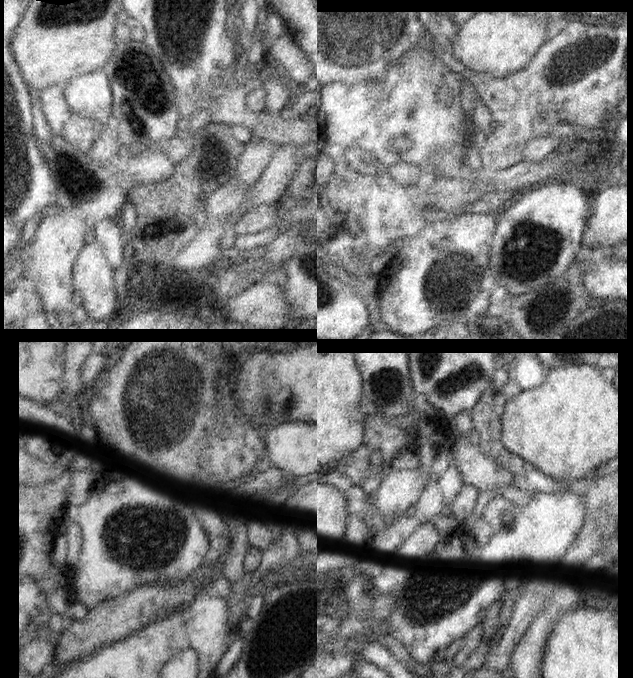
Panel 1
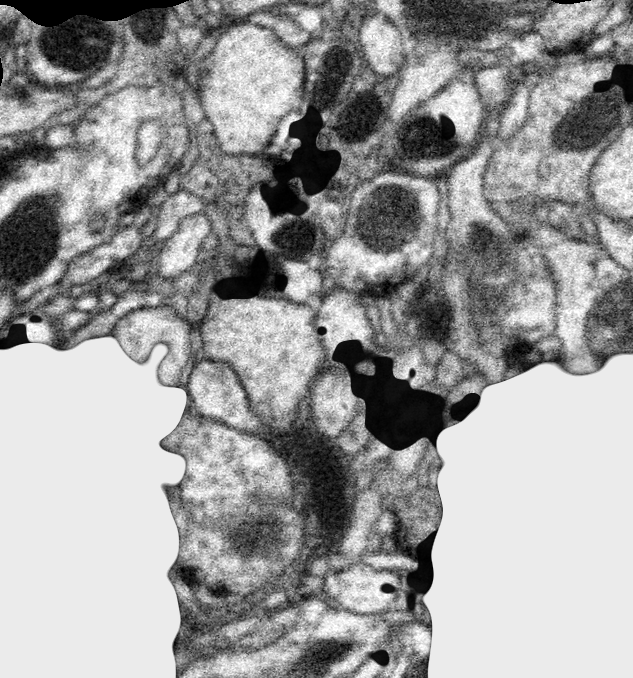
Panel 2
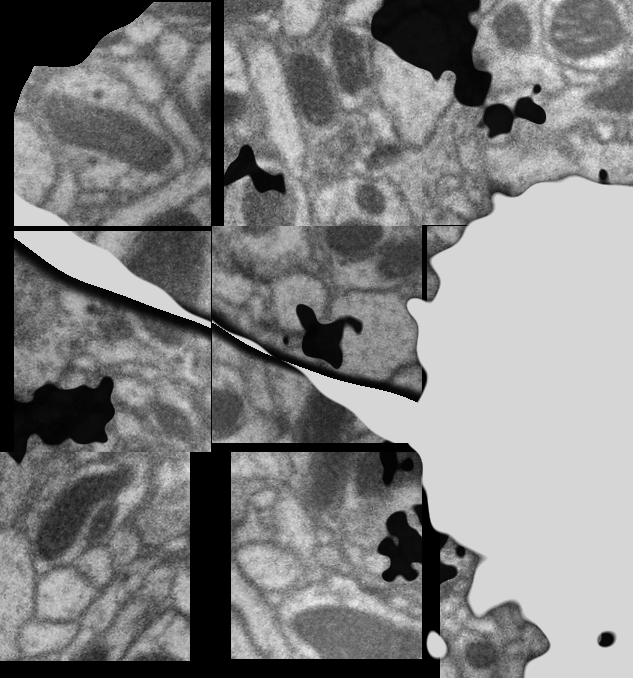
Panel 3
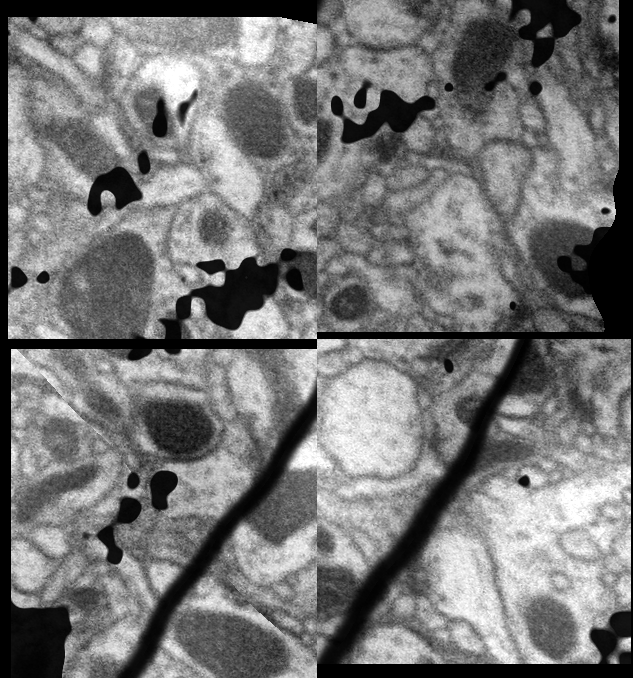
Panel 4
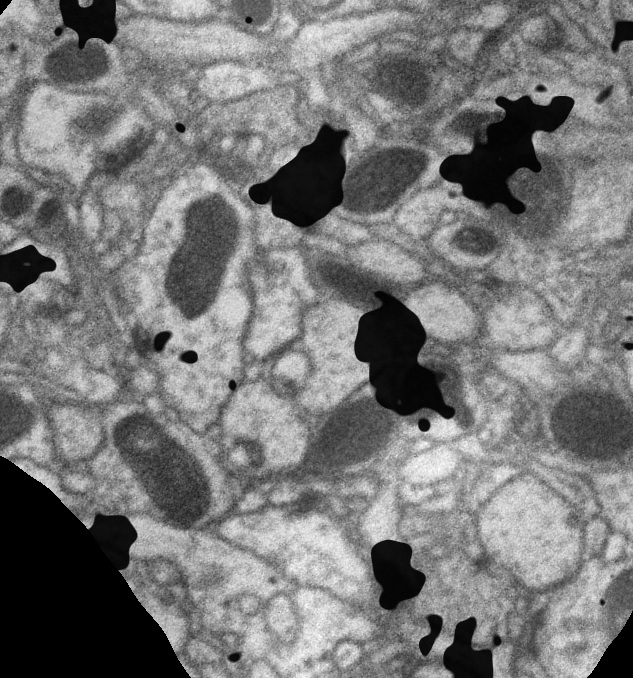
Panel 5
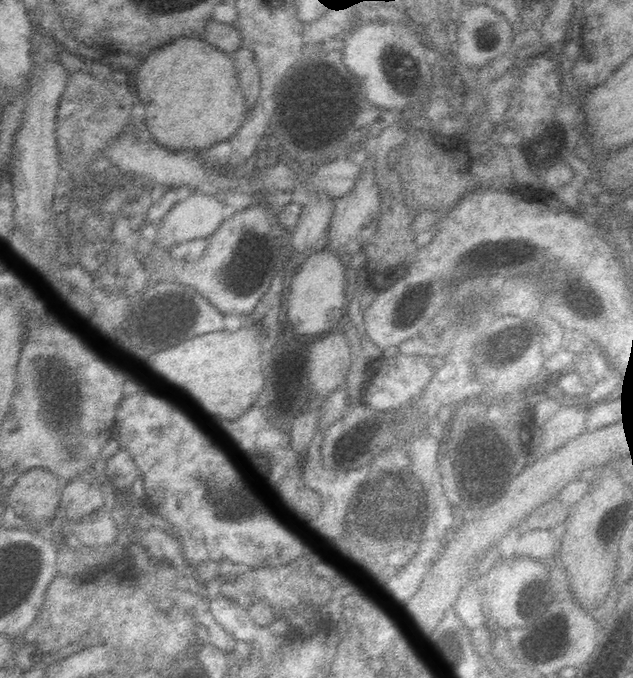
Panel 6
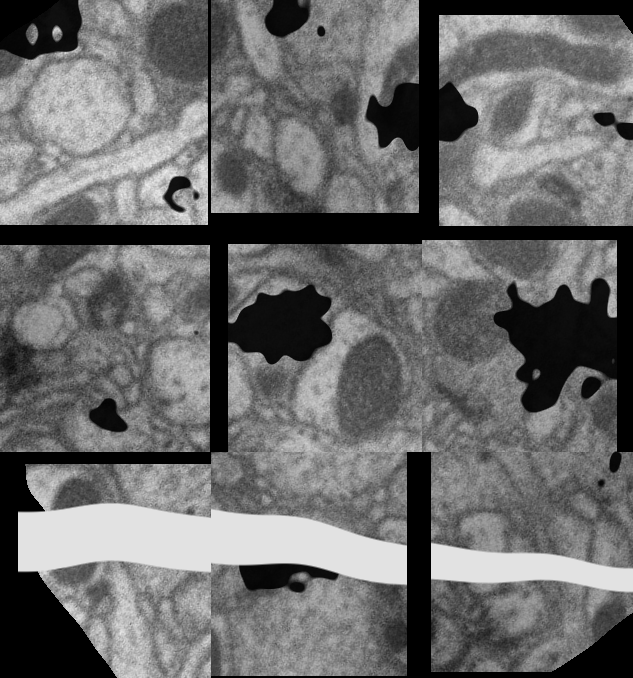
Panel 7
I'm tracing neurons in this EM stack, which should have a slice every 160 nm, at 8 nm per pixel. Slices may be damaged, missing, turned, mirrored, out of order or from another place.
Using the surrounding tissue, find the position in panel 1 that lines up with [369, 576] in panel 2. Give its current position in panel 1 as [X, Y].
[108, 261]

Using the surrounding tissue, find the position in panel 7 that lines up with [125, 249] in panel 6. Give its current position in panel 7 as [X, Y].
[121, 271]

